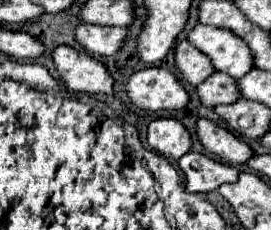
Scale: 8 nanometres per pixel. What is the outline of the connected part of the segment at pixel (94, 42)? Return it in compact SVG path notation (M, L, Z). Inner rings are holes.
M78 24L76 26L76 42L84 48L86 54L94 58L112 56L126 36L126 28L108 28L94 24Z

